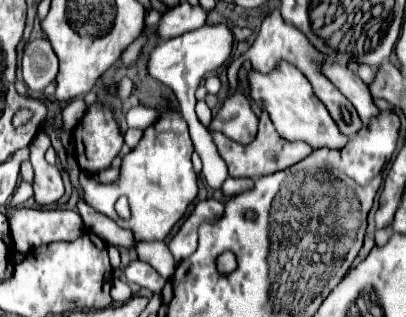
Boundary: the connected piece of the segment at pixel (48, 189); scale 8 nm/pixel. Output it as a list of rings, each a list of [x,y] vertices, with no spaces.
[[[39,132],[35,136],[35,140],[29,146],[29,160],[33,164],[35,176],[33,176],[33,188],[35,188],[35,200],[37,204],[45,206],[45,204],[53,204],[57,202],[65,188],[63,188],[63,180],[61,180],[61,172],[57,170],[57,166],[49,166],[43,158],[45,150],[51,146],[51,141],[43,132]]]

